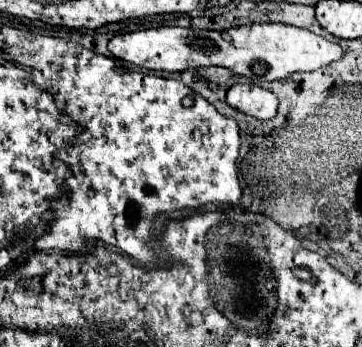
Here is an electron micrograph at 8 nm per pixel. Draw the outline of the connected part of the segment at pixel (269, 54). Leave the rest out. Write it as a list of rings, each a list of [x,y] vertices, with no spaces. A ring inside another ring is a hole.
[[[251,23],[225,31],[157,27],[117,35],[109,41],[109,51],[117,59],[153,71],[185,71],[219,65],[253,81],[275,81],[299,71],[317,71],[343,59],[345,55],[341,45],[337,45],[335,41],[327,41],[325,37],[315,35],[307,29],[299,29],[285,23]]]

